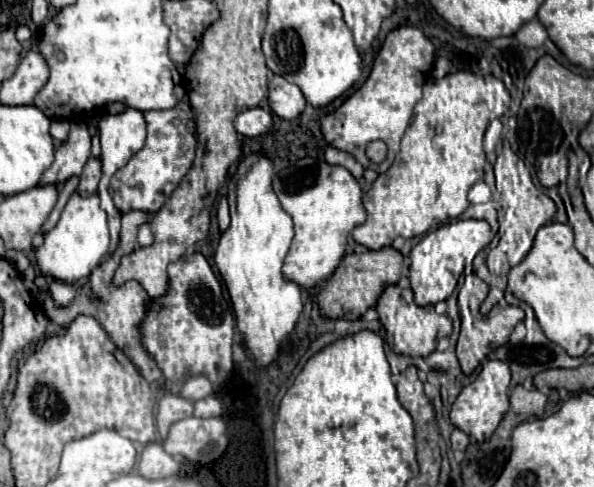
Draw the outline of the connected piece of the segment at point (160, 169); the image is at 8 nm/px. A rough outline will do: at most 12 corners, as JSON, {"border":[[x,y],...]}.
{"border":[[186,101],[148,111],[144,147],[110,181],[120,213],[156,213],[196,149]]}

